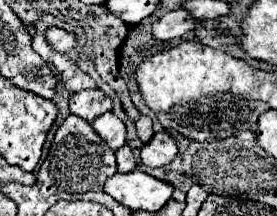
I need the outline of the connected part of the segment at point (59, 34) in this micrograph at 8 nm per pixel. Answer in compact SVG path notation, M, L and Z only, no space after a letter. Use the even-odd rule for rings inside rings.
M51 27L47 33L45 33L47 41L61 53L67 53L75 47L75 35L73 33L67 33L63 29L57 29L57 27Z

